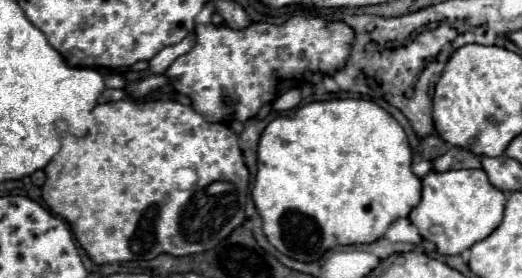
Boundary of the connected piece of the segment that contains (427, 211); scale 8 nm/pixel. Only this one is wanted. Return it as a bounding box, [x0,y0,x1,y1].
[408,170,504,254]

